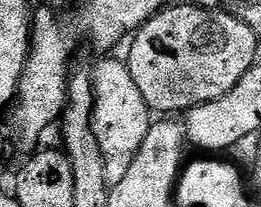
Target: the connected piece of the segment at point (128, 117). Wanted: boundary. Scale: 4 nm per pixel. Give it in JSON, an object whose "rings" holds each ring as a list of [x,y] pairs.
{"rings":[[[102,57],[98,68],[93,68],[94,77],[94,132],[96,141],[100,141],[100,153],[106,159],[106,178],[111,184],[119,183],[128,173],[140,145],[144,145],[144,137],[148,137],[148,129],[152,122],[150,106],[140,97],[140,89],[136,89],[136,81],[132,81],[132,73],[125,62],[114,57]]]}

